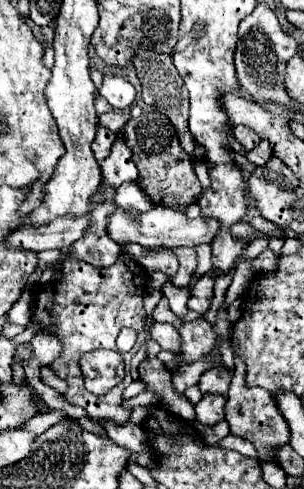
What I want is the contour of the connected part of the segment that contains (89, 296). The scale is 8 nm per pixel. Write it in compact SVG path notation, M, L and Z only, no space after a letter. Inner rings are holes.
M122 254L120 260L110 268L92 268L86 262L68 262L62 264L64 280L58 284L46 284L36 294L36 310L30 320L30 328L52 332L62 342L62 354L52 364L52 370L68 382L68 392L64 398L70 404L84 406L92 420L112 420L118 424L128 424L130 410L122 408L122 390L130 384L130 370L126 370L124 380L112 388L106 396L94 396L84 388L84 378L78 368L78 358L94 348L116 348L116 336L118 332L128 326L138 332L136 346L122 354L124 360L130 364L132 356L138 352L138 348L144 344L144 306L142 306L142 294L146 288L146 272L140 264L136 264L128 254Z

